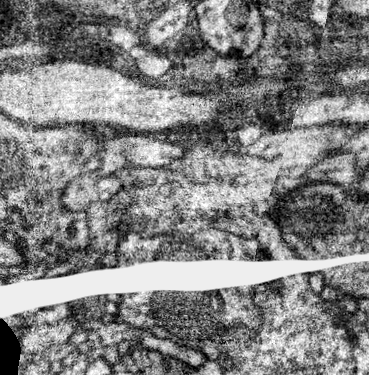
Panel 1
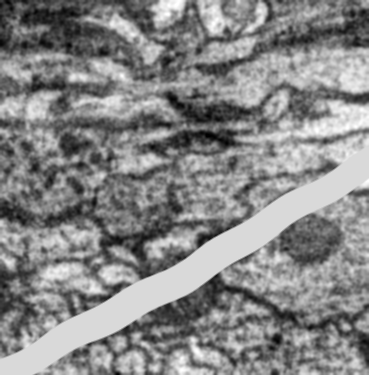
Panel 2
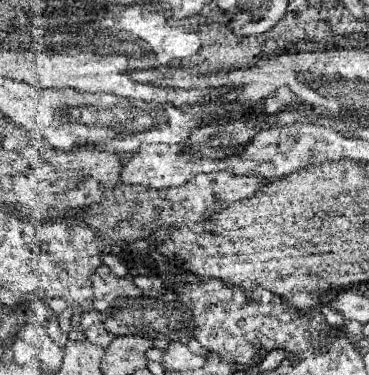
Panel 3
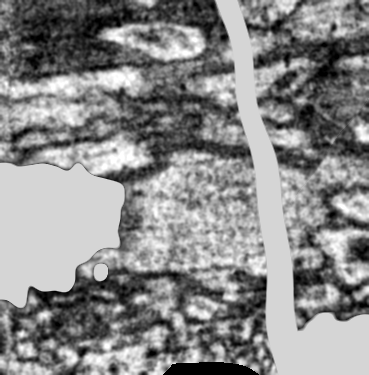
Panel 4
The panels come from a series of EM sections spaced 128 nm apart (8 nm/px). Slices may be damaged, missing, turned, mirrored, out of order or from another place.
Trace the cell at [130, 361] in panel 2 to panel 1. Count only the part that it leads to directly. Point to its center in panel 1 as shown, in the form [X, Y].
[98, 374]

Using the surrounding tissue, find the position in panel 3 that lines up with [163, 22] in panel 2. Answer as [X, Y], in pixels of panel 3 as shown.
[173, 21]

